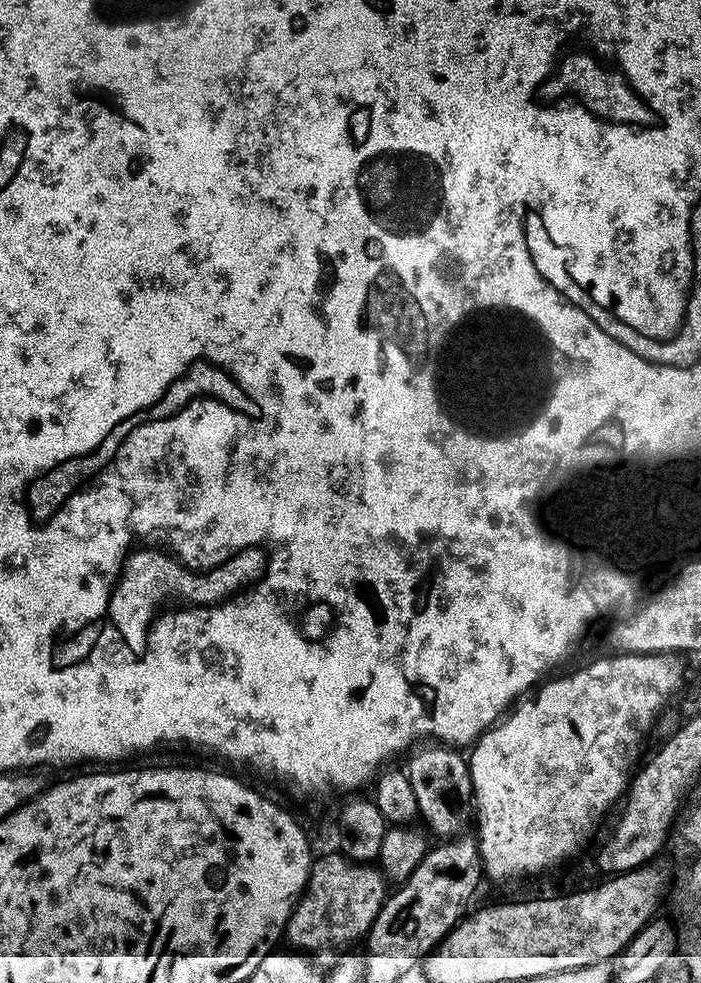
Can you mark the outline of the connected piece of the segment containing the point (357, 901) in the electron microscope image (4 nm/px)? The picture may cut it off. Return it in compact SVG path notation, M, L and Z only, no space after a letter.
M336 850L325 856L317 855L312 861L308 884L288 919L286 940L292 943L289 945L293 949L304 954L336 954L352 946L355 940L363 941L384 905L384 887L384 873L379 867L358 864L341 856Z

